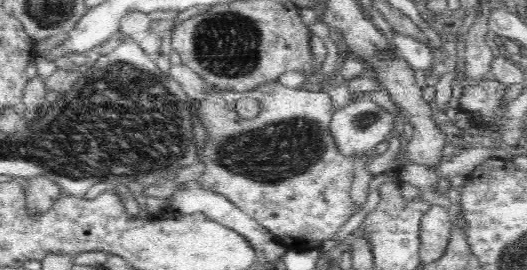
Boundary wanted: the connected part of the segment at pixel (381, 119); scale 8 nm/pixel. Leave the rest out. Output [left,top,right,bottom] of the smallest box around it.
[329,94,395,156]

